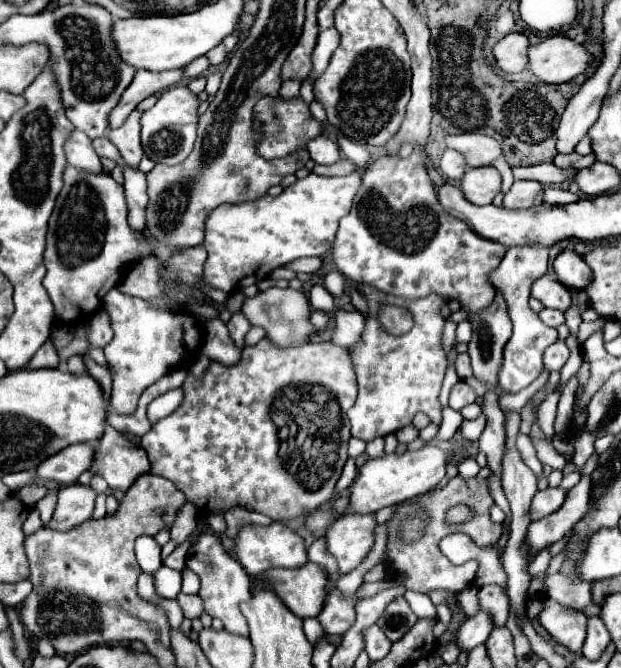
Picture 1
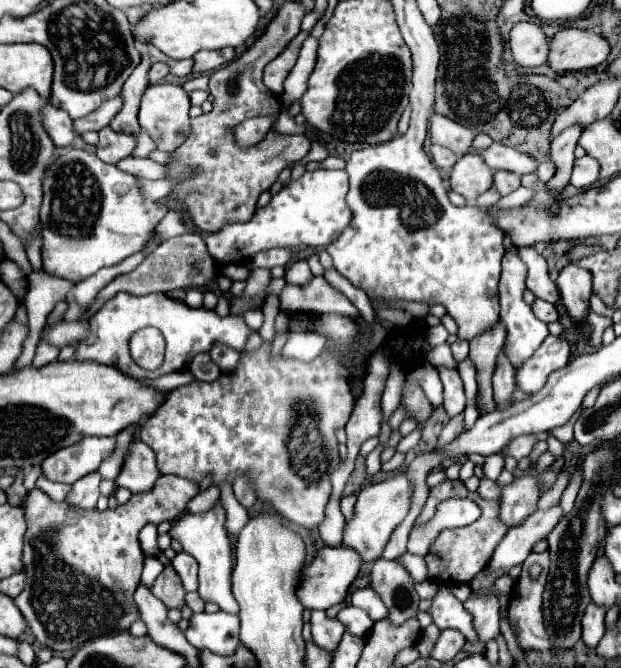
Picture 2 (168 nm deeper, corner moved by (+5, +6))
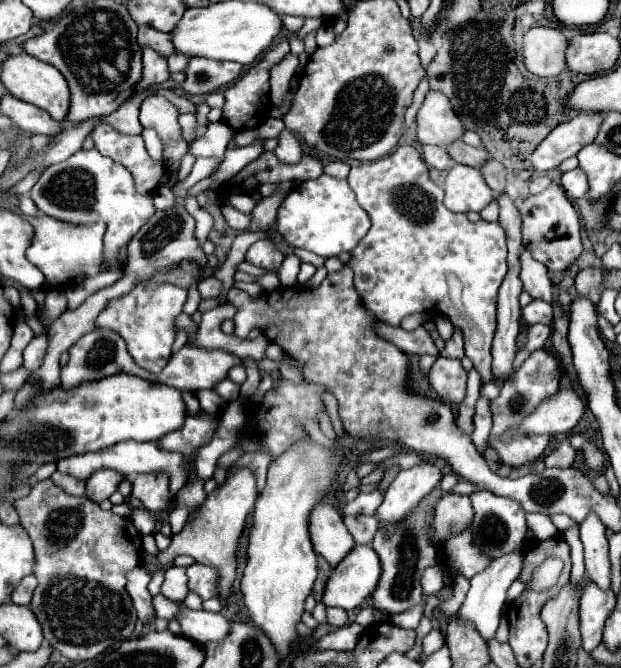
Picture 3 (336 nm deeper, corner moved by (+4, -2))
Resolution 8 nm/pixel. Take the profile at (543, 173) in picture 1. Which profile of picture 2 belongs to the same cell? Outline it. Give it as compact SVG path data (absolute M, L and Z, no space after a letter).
M491 143L485 151L475 151L471 147L469 153L479 153L491 169L507 169L507 171L513 171L517 175L535 173L535 167L537 167L537 161L533 157L523 155L523 153L515 151L513 147L499 145L499 143Z

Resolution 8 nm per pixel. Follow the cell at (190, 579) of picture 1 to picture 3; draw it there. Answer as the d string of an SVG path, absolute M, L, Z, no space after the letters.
M194 563L186 569L188 575L188 589L198 593L202 599L216 597L216 571L212 567Z

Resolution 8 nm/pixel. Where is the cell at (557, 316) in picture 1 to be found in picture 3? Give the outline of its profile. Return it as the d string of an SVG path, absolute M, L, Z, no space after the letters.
M536 299L522 309L522 317L528 325L536 325L536 323L552 325L552 305L546 303L546 301Z

